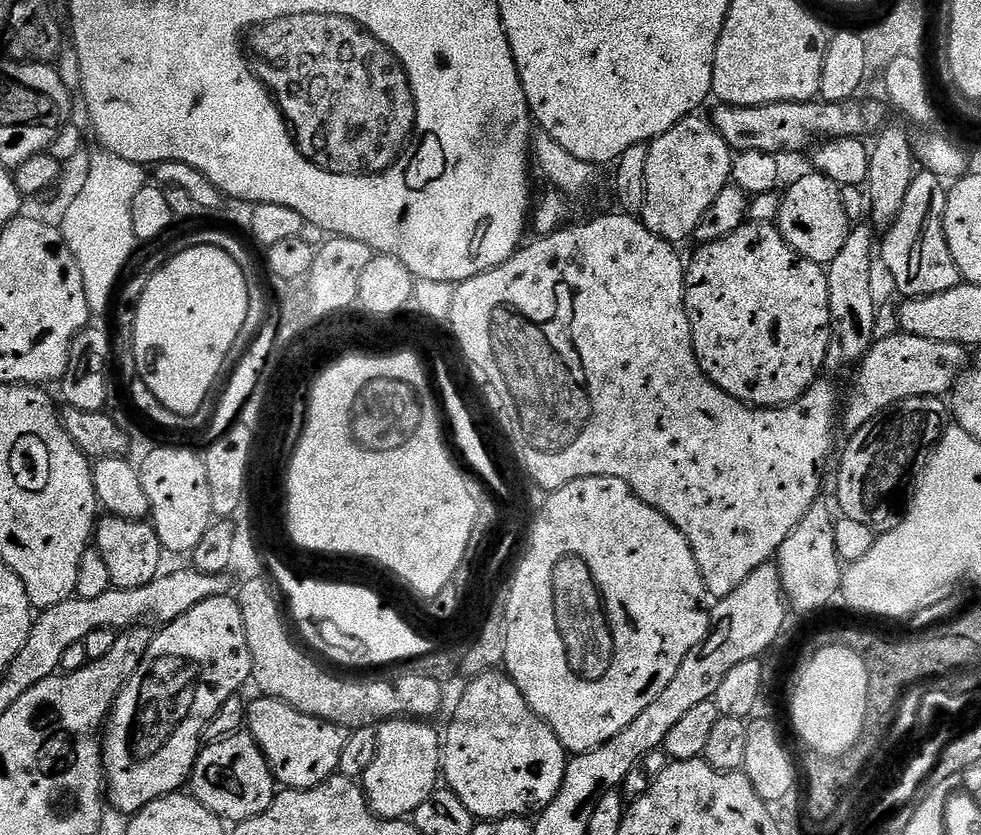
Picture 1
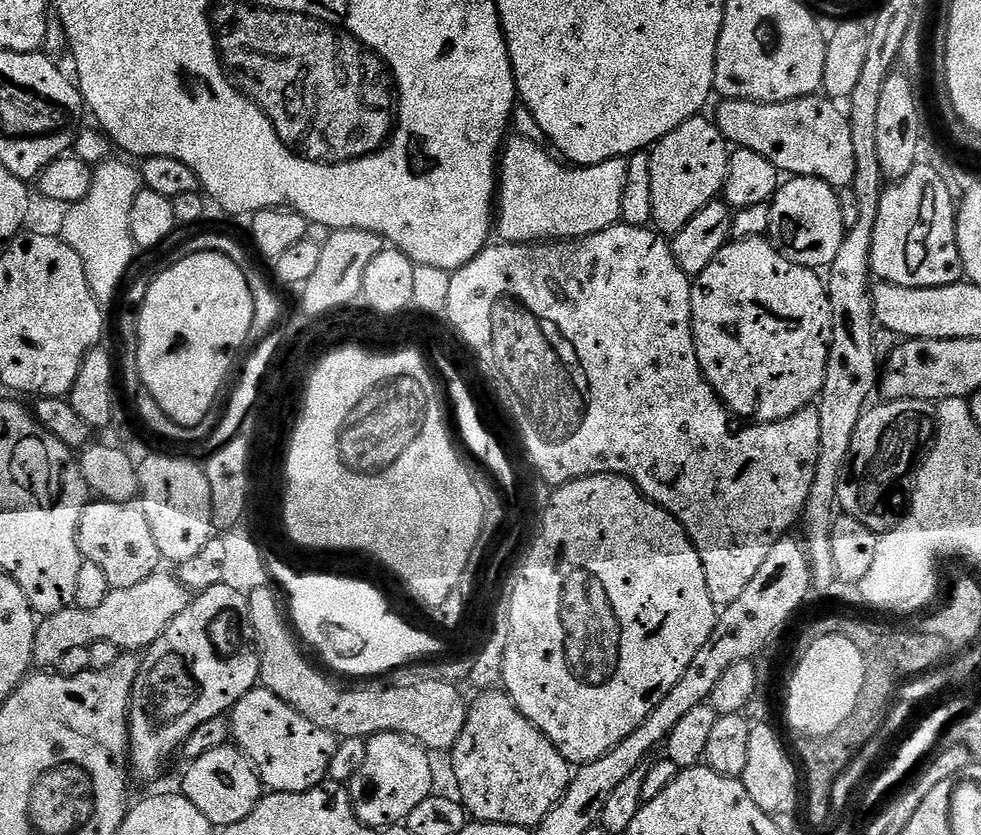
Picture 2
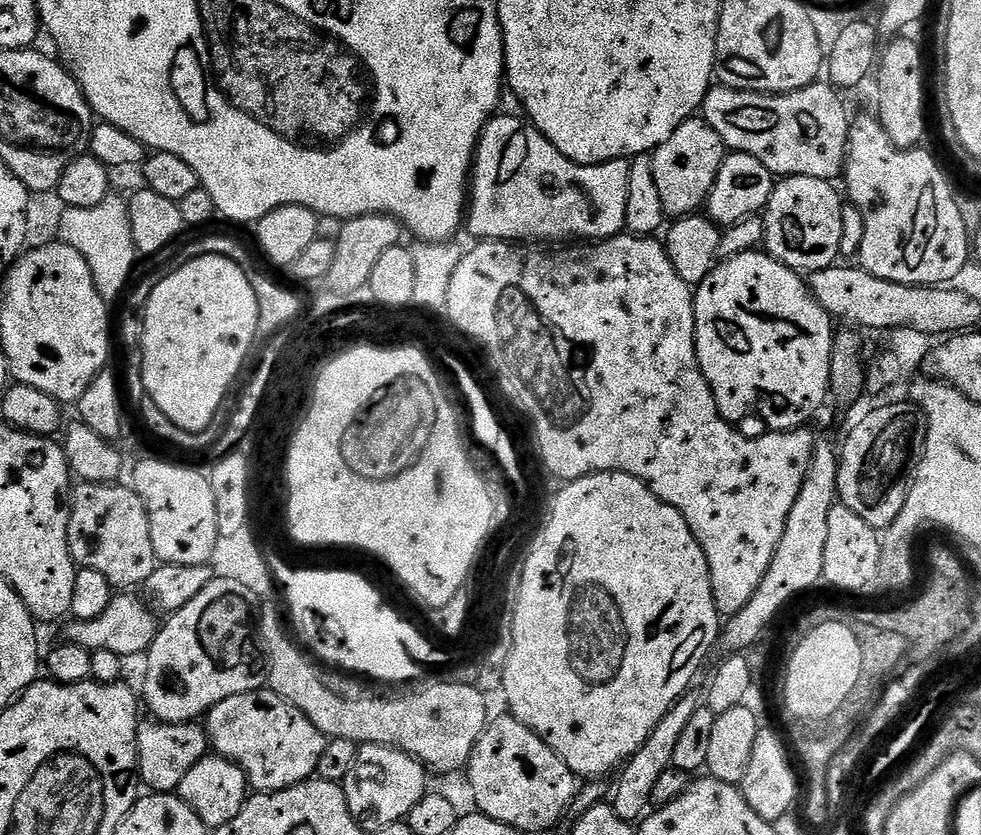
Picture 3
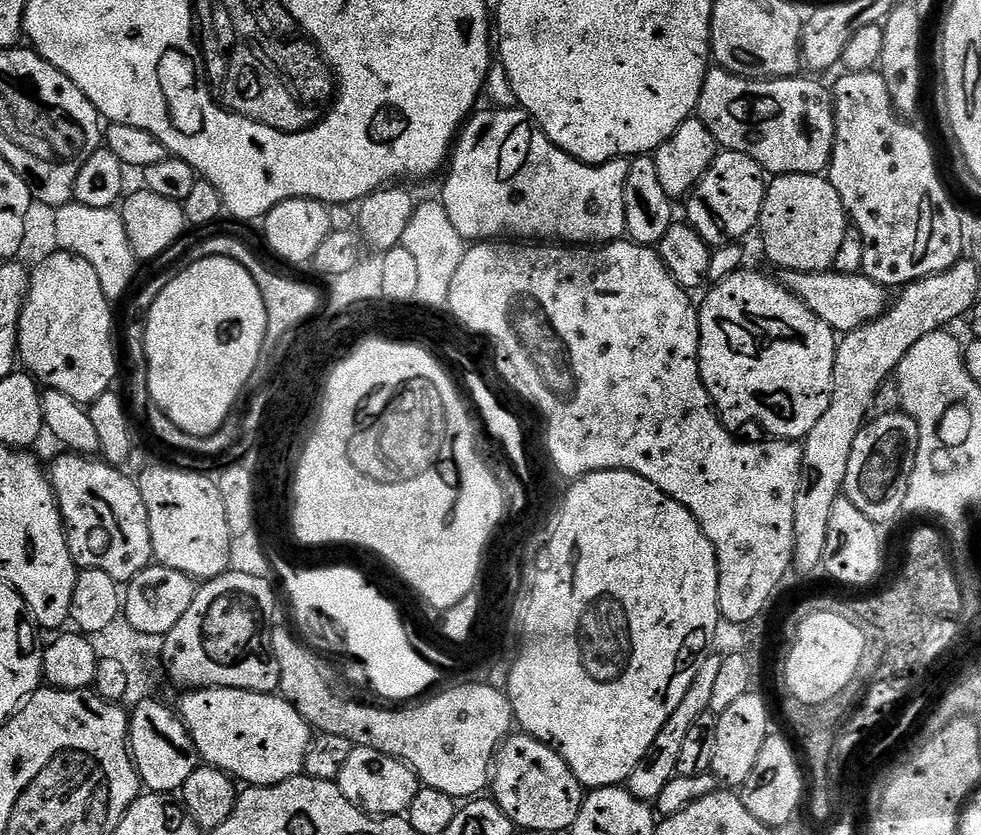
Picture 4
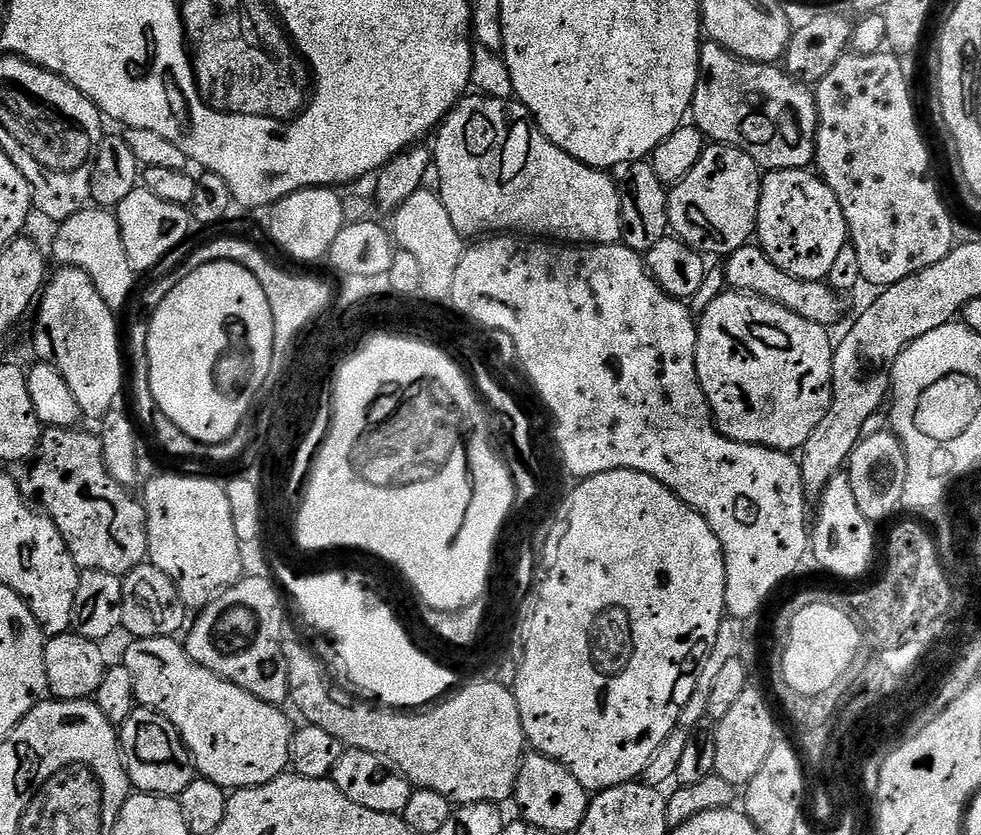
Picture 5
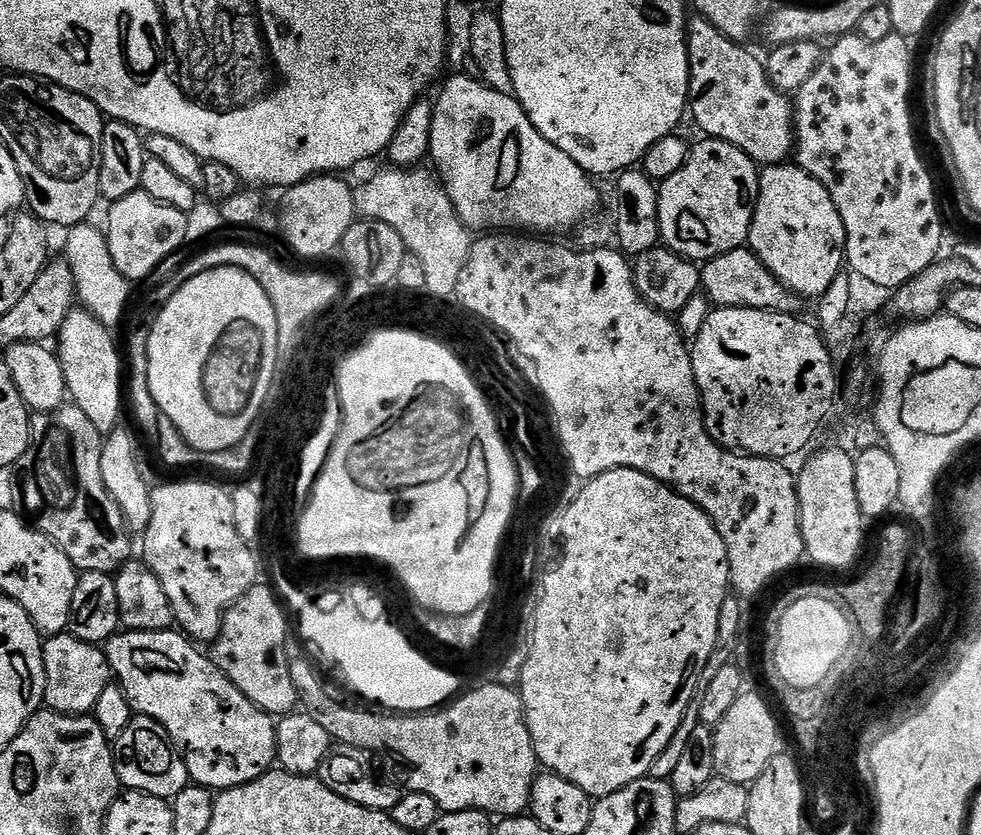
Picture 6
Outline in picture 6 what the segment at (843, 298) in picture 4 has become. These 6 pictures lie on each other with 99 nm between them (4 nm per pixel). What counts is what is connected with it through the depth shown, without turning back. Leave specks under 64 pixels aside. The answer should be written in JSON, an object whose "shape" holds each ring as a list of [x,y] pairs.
{"shape":[[[748,246],[735,248],[707,261],[702,268],[702,292],[716,308],[753,308],[789,314],[801,311],[801,297],[788,289]]]}

